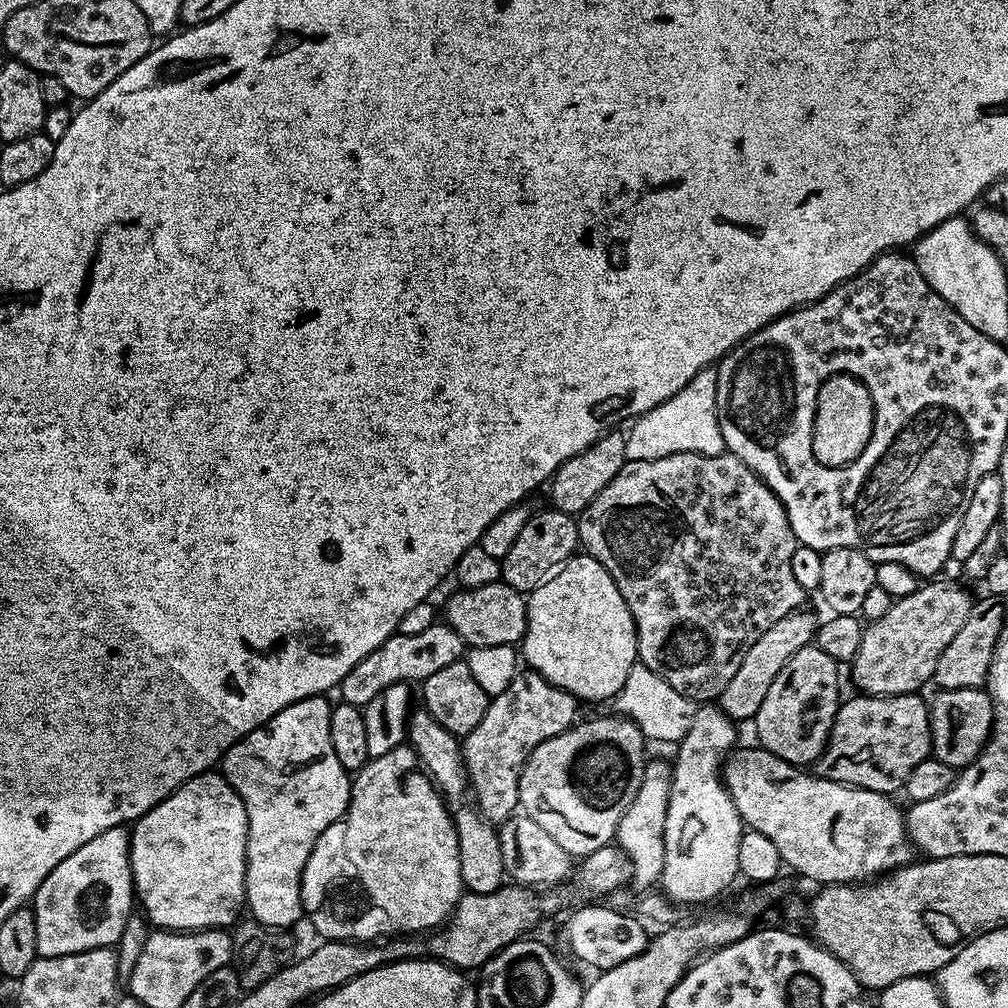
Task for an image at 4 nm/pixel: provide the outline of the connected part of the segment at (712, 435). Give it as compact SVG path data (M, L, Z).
M715 367L698 370L678 394L666 402L654 406L654 410L635 417L627 429L626 454L630 460L653 460L666 458L679 452L697 452L707 456L719 456L725 451L722 430L718 426L716 413L716 387L718 378Z

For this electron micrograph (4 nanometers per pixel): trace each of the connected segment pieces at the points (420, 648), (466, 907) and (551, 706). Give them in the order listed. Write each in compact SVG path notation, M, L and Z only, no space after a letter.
M447 622L431 624L419 634L402 634L386 638L378 650L370 650L346 678L342 678L338 689L339 699L345 704L353 704L355 708L363 709L374 698L378 698L386 690L386 686L395 684L408 684L416 680L423 682L430 678L437 670L450 666L450 662L458 662L466 652L466 645L462 637L448 625Z
M615 843L594 850L589 856L583 857L581 864L584 865L581 868L579 865L573 871L570 883L565 888L557 886L551 890L536 891L523 886L501 886L490 894L465 891L456 903L456 911L427 937L427 955L443 960L454 968L479 970L507 944L531 933L528 931L539 922L540 916L552 916L562 911L567 904L583 906L589 902L603 901L608 898L604 896L618 891L627 880L629 883L630 865L624 858L624 852Z
M531 670L517 671L514 682L510 682L510 686L502 690L502 694L489 699L482 722L478 722L478 726L474 726L474 730L470 730L470 734L462 740L464 770L468 773L470 792L471 795L476 795L475 807L489 824L493 826L503 824L506 818L513 816L520 808L520 769L524 767L529 754L539 744L572 727L577 719L576 707L578 701L575 696L566 690L556 688L550 682L546 682L546 678Z

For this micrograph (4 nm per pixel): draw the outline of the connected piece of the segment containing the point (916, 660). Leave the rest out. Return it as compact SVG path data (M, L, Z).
M940 579L921 583L914 594L899 597L890 610L882 614L882 618L865 627L858 654L854 654L850 662L852 680L863 695L916 694L924 683L932 680L934 666L938 666L942 650L946 650L946 646L950 646L950 638L962 630L974 603L974 596L966 589Z

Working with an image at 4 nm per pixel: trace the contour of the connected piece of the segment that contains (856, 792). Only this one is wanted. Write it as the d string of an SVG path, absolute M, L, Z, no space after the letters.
M759 746L737 747L725 760L722 775L745 825L753 832L766 834L778 849L781 861L787 867L789 864L798 875L813 880L816 886L864 882L877 874L903 868L913 859L912 841L904 825L905 813L902 808L900 812L891 795L827 780Z

